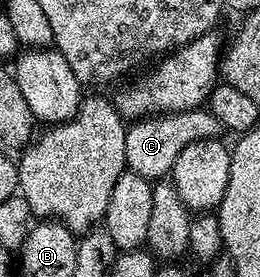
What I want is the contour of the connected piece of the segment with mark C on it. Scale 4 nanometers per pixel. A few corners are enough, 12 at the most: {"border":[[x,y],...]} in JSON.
{"border":[[206,107],[126,126],[126,168],[152,183],[189,143],[219,139]]}

